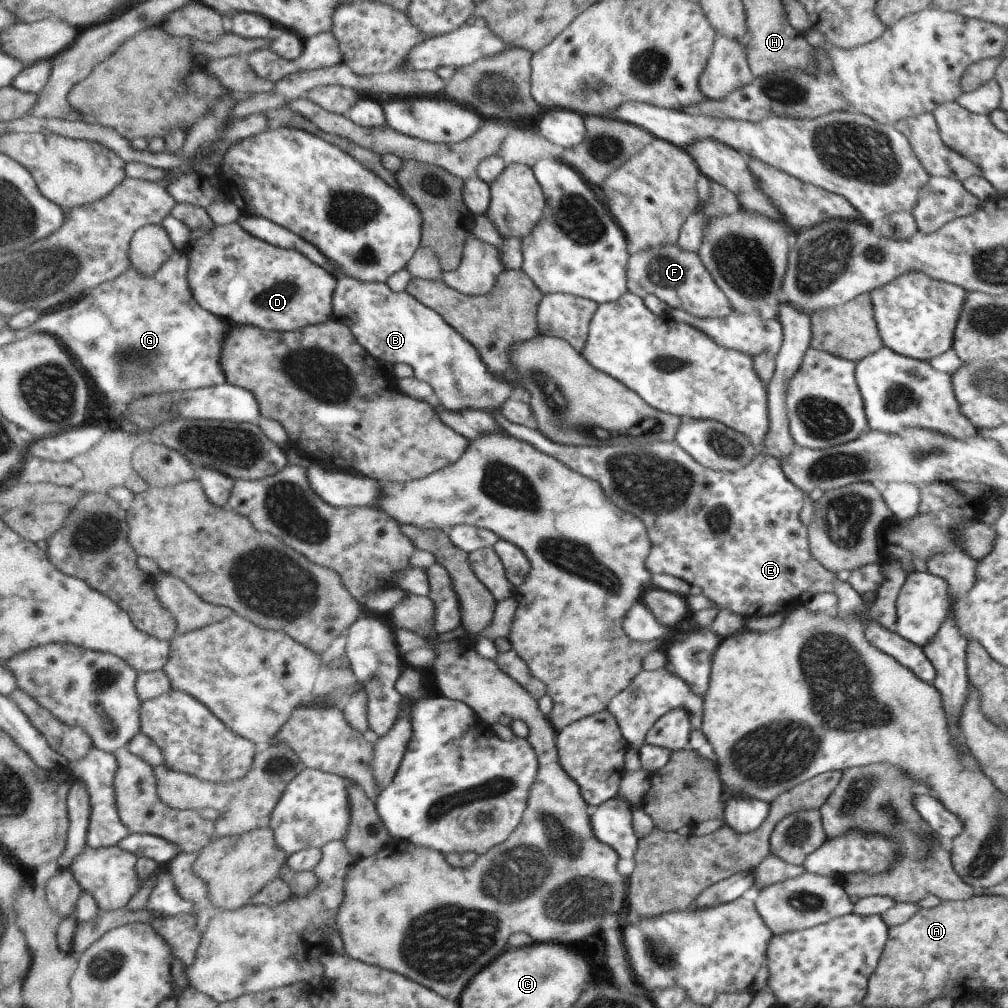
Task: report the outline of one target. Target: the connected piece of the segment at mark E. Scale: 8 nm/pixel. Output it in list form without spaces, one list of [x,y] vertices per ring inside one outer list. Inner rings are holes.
[[[502,408],[491,413],[506,434],[532,443],[568,468],[574,468],[576,472],[599,481],[606,496],[620,504],[620,508],[628,508],[629,513],[636,512],[634,515],[648,524],[647,532],[652,532],[652,556],[647,556],[647,559],[652,575],[665,574],[681,578],[690,586],[702,588],[703,594],[713,600],[717,608],[728,609],[748,619],[784,613],[788,608],[806,605],[821,592],[832,592],[837,596],[836,609],[840,617],[858,623],[862,635],[874,647],[900,661],[920,680],[932,684],[935,668],[926,658],[923,648],[872,620],[868,614],[867,599],[848,583],[839,583],[835,572],[824,568],[811,557],[806,544],[806,524],[800,522],[803,492],[784,476],[782,468],[771,456],[760,453],[748,466],[731,474],[730,471],[715,471],[701,465],[676,441],[650,445],[563,445],[550,440],[538,428],[532,430],[510,422],[502,414]]]

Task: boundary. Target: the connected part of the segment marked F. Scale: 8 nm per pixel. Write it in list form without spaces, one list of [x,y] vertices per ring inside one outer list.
[[[677,244],[631,253],[627,264],[627,290],[641,299],[654,295],[668,307],[700,319],[726,319],[732,313],[727,296],[716,286],[700,255],[686,252]]]

